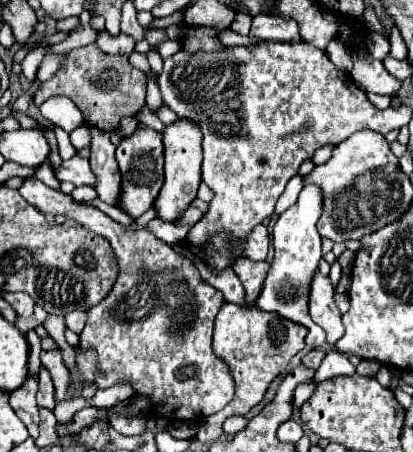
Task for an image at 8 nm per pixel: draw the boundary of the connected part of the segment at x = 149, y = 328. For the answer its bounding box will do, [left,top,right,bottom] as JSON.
[20,178,234,420]

